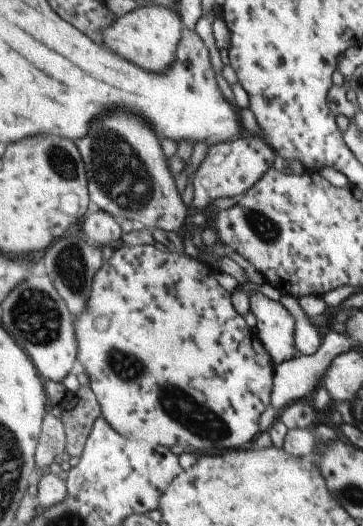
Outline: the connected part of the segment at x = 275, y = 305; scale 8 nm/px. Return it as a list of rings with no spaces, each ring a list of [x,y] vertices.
[[[253,291],[249,298],[252,309],[251,312],[257,320],[255,332],[264,342],[264,347],[268,350],[270,357],[272,357],[276,365],[298,358],[301,354],[300,351],[296,349],[296,319],[294,319],[294,315],[286,309],[286,306],[280,299],[273,301],[270,297],[266,297],[264,293],[258,291]]]

